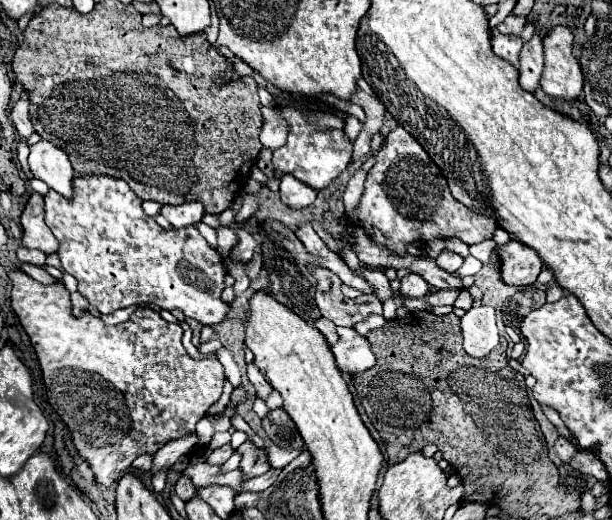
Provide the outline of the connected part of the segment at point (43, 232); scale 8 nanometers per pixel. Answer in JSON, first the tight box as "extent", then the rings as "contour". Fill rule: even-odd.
{"extent":[20,194,58,254],"contour":[[[32,194],[28,198],[20,222],[24,228],[22,244],[26,248],[36,248],[44,254],[52,254],[58,250],[58,240],[44,222],[44,198],[40,194]]]}

